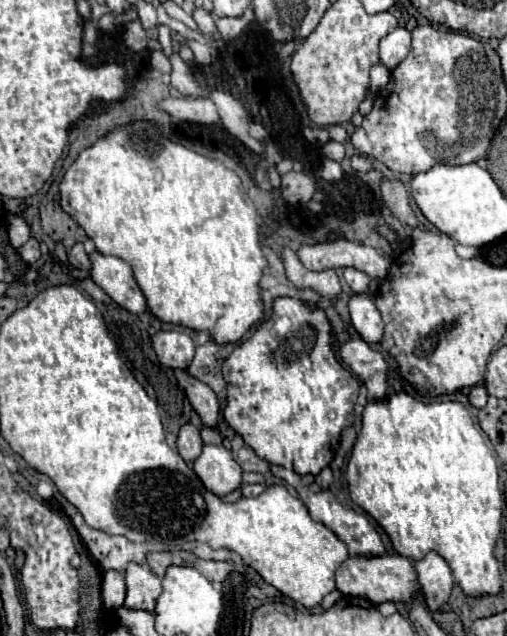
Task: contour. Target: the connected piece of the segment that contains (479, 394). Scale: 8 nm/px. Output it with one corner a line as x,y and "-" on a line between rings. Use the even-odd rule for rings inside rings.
473,386
471,388
471,392
469,392
469,400
471,400
471,404
475,406
475,408
483,408
485,404
487,404
487,388
485,386

